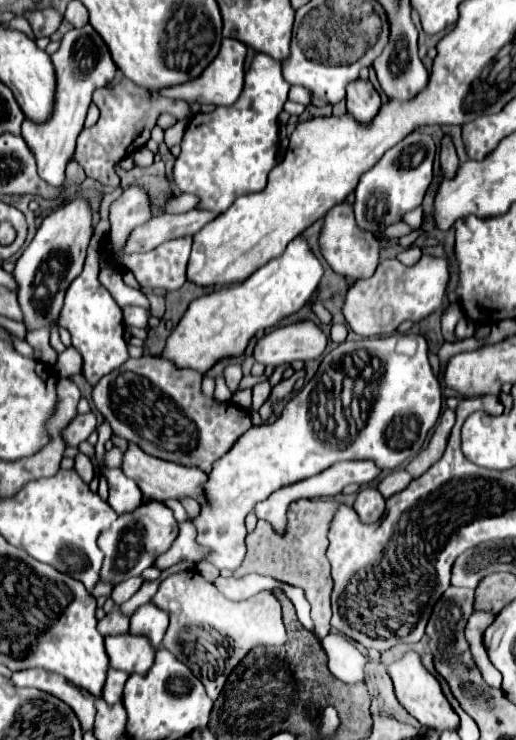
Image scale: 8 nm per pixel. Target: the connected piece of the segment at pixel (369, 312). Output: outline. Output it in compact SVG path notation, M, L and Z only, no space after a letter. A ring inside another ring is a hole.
M423 256L415 266L407 268L399 260L381 260L379 268L371 278L357 280L353 288L345 294L343 300L343 316L353 332L359 336L385 336L393 334L403 320L417 322L439 308L447 308L447 300L443 298L447 286L447 262L443 258Z

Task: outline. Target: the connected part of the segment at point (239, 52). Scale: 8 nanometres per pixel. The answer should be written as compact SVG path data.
M223 38L219 54L215 60L201 72L201 76L177 84L173 88L161 88L157 94L163 98L175 98L175 100L185 100L185 102L197 102L197 104L215 104L215 106L231 106L237 102L239 94L243 92L243 62L245 62L247 46L233 40L233 38Z

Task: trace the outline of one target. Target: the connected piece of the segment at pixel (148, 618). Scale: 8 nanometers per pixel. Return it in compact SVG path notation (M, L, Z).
M143 604L133 616L131 616L131 628L129 634L135 636L143 636L149 640L149 644L153 644L153 648L157 650L161 646L161 640L165 636L169 624L169 616L153 606L153 604Z

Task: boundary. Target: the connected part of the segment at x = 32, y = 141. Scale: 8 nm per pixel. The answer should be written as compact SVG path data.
M89 24L83 26L81 30L67 32L61 40L61 48L51 56L51 62L53 62L55 80L57 80L53 112L49 120L41 124L25 118L25 122L21 124L21 134L25 142L29 144L29 148L35 152L39 176L51 186L61 186L65 180L65 166L69 158L73 156L75 140L79 132L83 130L83 122L85 122L87 108L91 104L91 96L97 88L111 84L111 80L115 78L117 66L109 54L107 44Z

